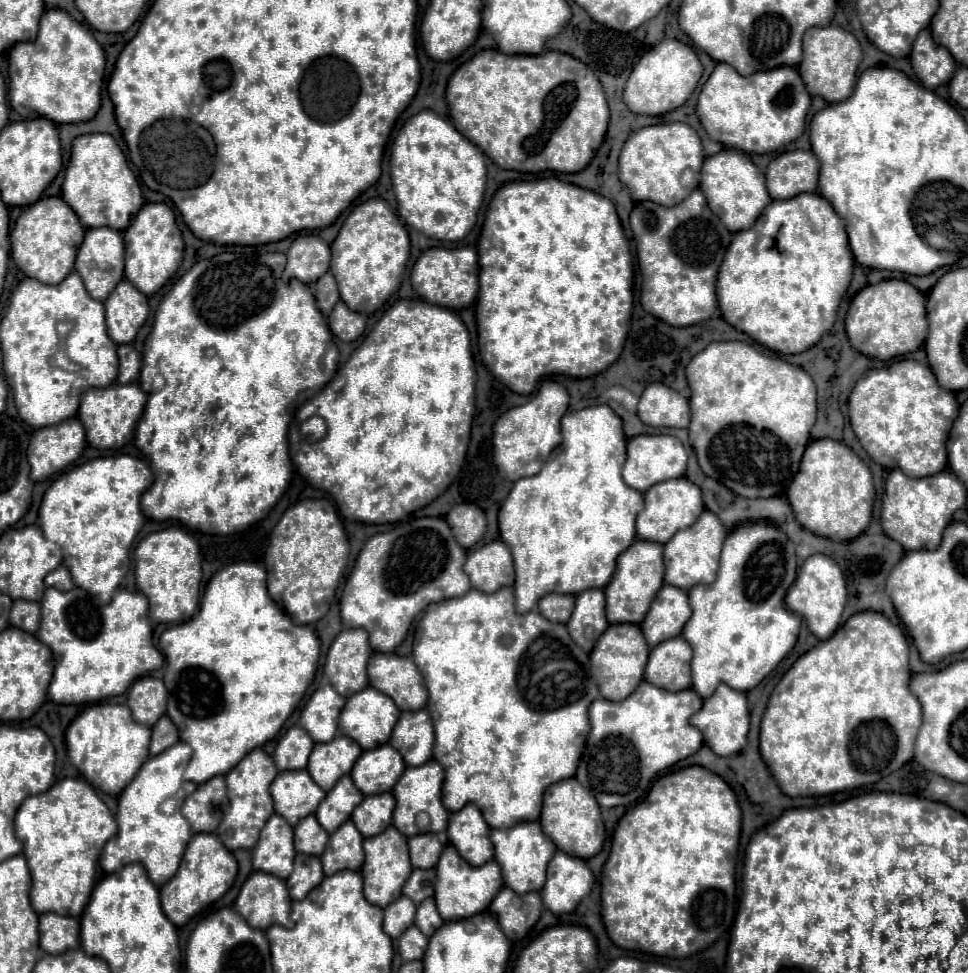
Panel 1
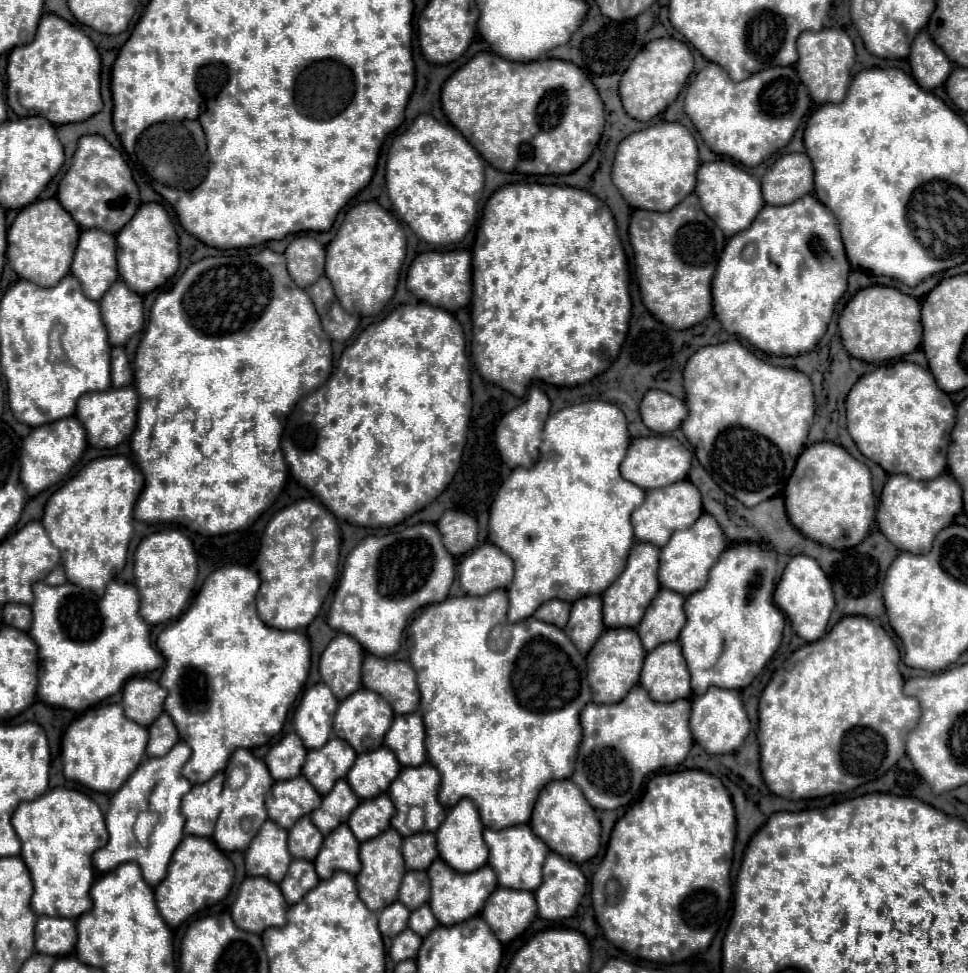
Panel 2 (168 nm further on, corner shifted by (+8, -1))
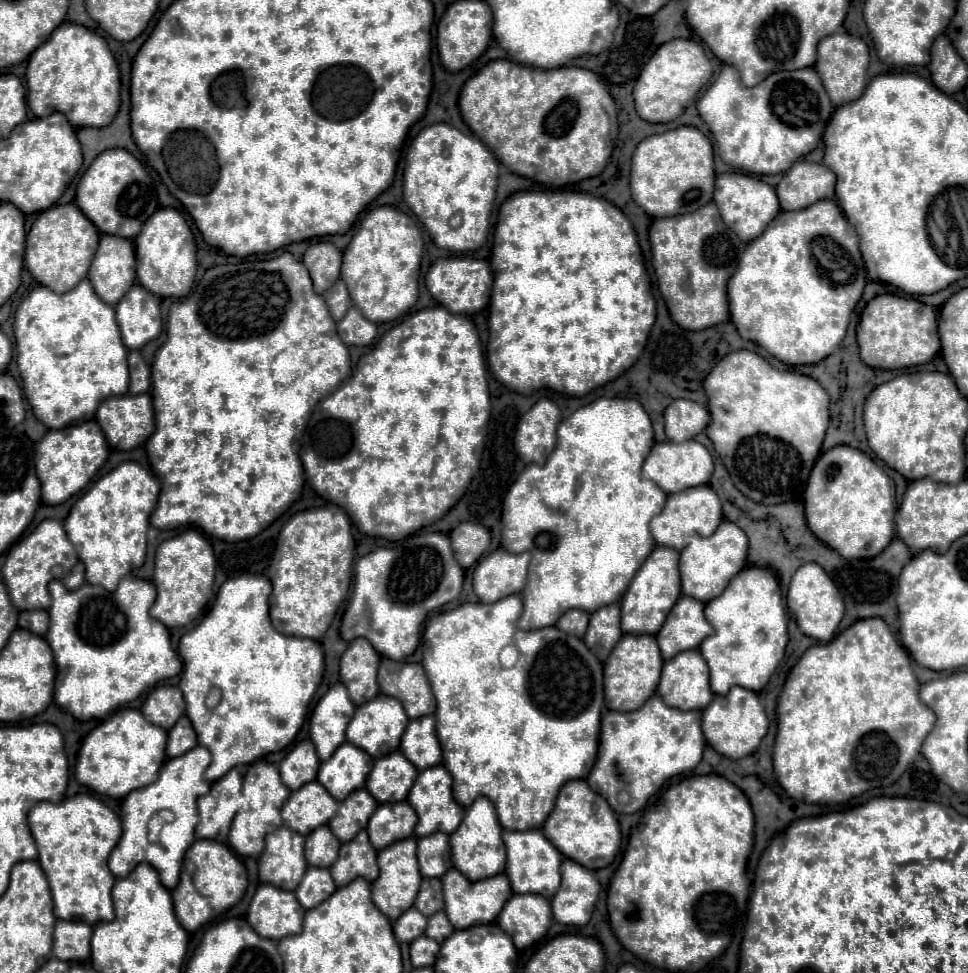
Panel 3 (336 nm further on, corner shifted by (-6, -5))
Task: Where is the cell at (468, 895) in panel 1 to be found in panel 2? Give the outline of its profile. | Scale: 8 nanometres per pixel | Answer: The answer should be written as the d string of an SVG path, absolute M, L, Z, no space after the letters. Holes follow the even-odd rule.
M436 858L432 862L432 866L428 868L428 876L430 876L430 900L428 900L428 904L430 904L436 920L444 926L454 926L454 924L460 924L472 916L480 914L486 898L498 886L496 874L490 866L482 866L474 872L462 874L462 872L452 870L442 858Z

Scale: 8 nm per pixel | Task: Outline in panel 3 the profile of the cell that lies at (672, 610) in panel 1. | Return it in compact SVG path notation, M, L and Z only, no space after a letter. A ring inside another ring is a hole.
M682 596L670 610L656 640L662 658L668 660L684 650L696 650L708 634L712 634L712 626L708 626L708 620L704 618L704 602Z

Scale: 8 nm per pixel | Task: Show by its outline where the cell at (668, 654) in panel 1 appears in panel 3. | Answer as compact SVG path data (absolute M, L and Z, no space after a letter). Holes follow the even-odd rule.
M698 650L676 654L662 668L656 694L680 710L704 710L712 702L708 664Z

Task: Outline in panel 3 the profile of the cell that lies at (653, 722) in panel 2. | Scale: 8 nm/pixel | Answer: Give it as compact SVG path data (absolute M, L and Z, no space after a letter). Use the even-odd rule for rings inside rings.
M652 696L634 712L604 712L600 754L588 776L588 784L608 798L614 812L632 814L642 810L648 798L656 794L664 782L694 770L702 760L702 750L704 734L700 730L700 712L676 710L666 706L660 696Z

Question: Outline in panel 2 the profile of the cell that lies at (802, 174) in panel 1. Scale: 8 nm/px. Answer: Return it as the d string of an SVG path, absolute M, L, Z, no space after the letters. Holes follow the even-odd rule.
M784 154L762 176L762 196L766 204L790 204L802 194L812 192L812 166L806 154Z

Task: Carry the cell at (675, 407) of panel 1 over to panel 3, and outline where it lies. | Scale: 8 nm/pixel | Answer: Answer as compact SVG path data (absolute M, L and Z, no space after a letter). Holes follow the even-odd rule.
M678 398L664 410L664 422L666 436L672 442L686 442L704 432L704 428L710 424L710 412L706 406Z

